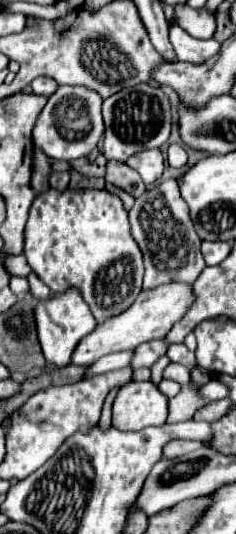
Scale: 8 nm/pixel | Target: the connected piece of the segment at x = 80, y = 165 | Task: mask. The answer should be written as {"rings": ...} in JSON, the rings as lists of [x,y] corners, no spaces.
{"rings":[[[102,152],[96,156],[96,160],[90,160],[88,156],[84,156],[84,158],[76,158],[76,162],[70,162],[70,166],[84,176],[104,176],[104,164],[106,164],[106,158]]]}

